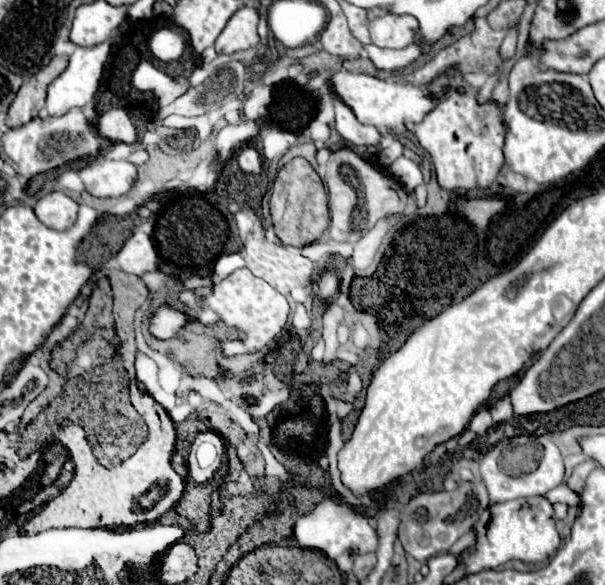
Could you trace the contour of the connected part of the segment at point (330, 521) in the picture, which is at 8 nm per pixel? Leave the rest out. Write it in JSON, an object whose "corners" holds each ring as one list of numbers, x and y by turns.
{"corners":[[331,494,325,496,319,504,315,504,313,510,299,514,293,526,293,536,291,536,301,548,311,548,311,550,321,550,325,556,331,560,337,558,339,554,347,550,355,550,357,554,367,554,377,550,377,534,375,528,369,526,367,518,363,516,361,510,349,506,343,502,341,496]]}

